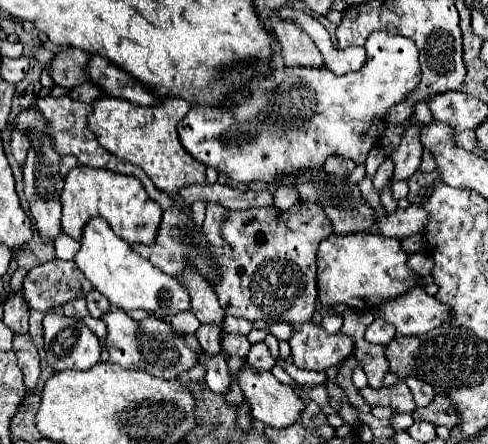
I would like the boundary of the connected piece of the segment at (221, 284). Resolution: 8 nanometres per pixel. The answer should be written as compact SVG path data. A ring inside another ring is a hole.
M198 201L192 205L191 211L198 227L204 223L202 229L210 259L222 269L212 287L196 267L186 267L184 273L176 277L188 291L190 311L200 323L222 325L224 311L226 315L248 319L252 323L306 323L312 319L318 299L316 249L318 243L332 233L332 223L320 205L296 203L288 211L276 207L230 211L222 205L206 205Z

